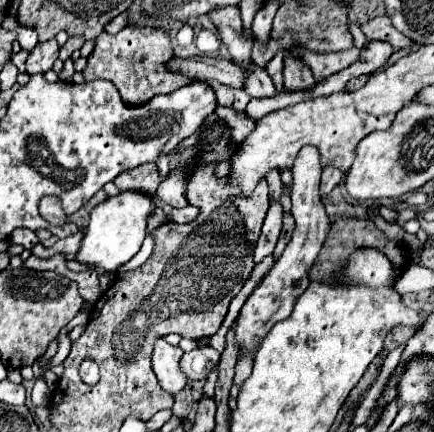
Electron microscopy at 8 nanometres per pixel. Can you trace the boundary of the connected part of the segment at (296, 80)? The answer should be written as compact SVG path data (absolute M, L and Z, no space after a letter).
M299 49L291 51L291 59L285 59L285 91L303 91L303 89L313 89L315 79L309 73L309 67L303 65L299 59Z

